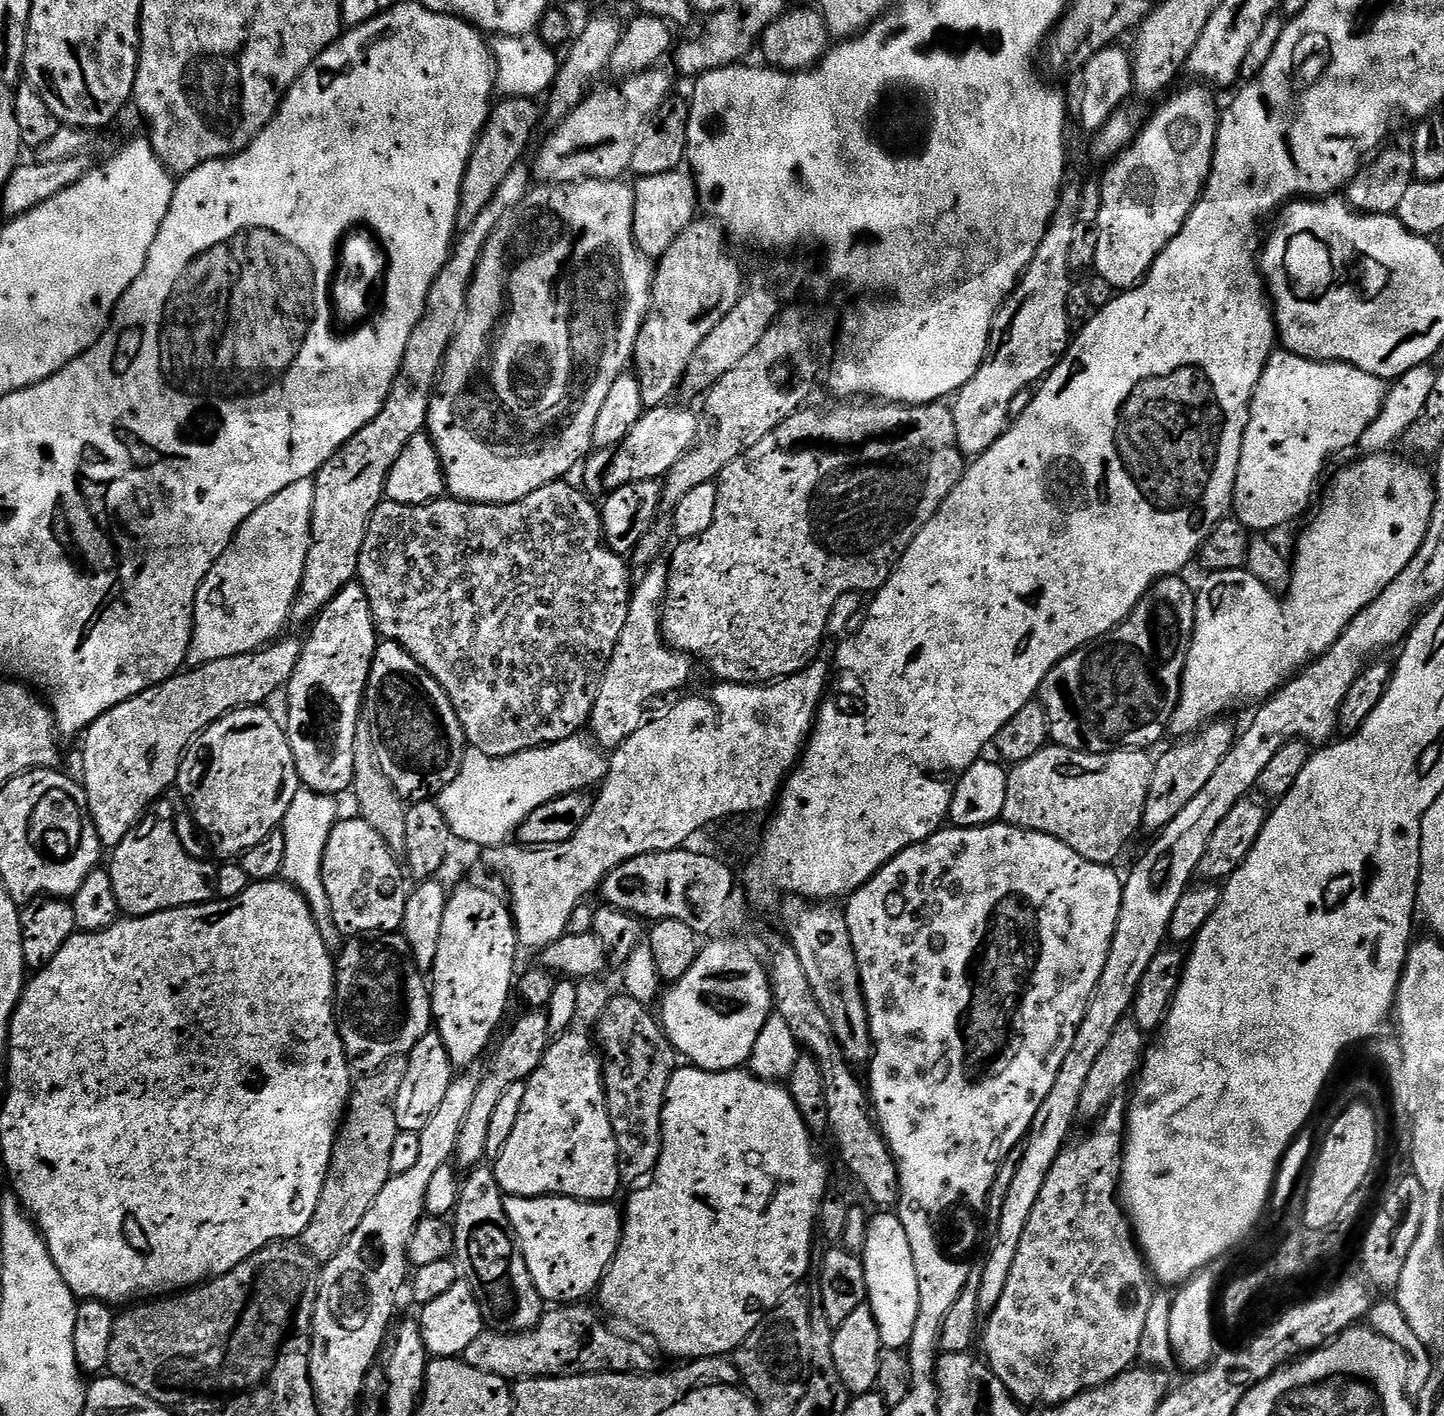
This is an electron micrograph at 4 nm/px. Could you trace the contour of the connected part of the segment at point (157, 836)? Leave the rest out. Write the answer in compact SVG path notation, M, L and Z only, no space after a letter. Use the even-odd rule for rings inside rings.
M160 812L156 820L141 819L133 832L117 848L111 849L112 893L120 904L121 913L129 917L149 916L171 908L188 908L191 904L206 904L213 899L214 884L210 872L200 860L184 849L176 824Z

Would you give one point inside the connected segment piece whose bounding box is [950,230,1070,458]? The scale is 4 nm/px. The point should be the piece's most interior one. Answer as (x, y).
(1029, 334)

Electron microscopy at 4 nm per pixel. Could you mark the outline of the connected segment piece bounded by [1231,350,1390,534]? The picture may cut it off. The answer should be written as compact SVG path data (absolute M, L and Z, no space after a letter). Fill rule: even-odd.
M1273 351L1248 404L1248 425L1242 438L1232 490L1231 511L1235 519L1256 534L1271 533L1271 528L1280 528L1298 519L1324 472L1324 463L1335 452L1344 452L1352 447L1355 449L1359 445L1362 434L1366 434L1374 418L1378 418L1389 387L1389 381L1366 374L1349 364L1307 360L1292 352Z

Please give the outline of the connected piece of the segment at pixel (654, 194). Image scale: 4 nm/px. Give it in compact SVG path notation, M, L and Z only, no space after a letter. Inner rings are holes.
M684 170L641 176L635 182L637 184L634 184L632 188L634 196L632 237L636 240L636 247L645 256L659 258L666 250L669 250L671 243L697 219L698 189L693 177Z

